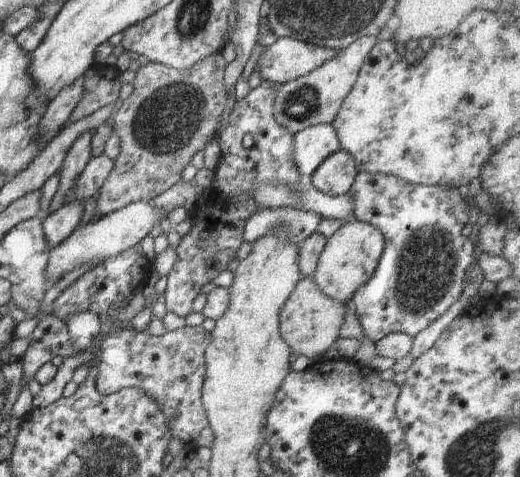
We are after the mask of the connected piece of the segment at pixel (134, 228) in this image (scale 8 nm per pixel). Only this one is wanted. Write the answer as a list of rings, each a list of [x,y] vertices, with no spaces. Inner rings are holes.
[[[139,201],[110,212],[97,222],[75,229],[59,246],[50,250],[48,265],[45,269],[47,286],[50,287],[58,282],[66,273],[83,263],[91,262],[91,260],[95,260],[96,263],[104,261],[139,244],[145,236],[149,235],[154,225],[160,224],[163,215],[167,213],[154,207],[150,201]]]

